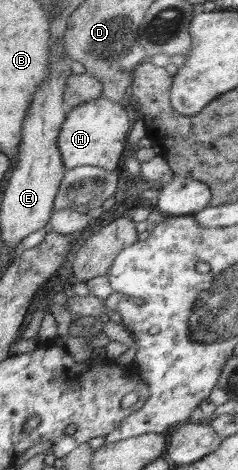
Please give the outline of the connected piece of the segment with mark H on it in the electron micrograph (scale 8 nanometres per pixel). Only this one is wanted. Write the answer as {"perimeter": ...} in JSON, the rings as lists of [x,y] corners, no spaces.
{"perimeter":[[[99,97],[72,108],[60,126],[57,147],[66,170],[84,165],[116,171],[129,135],[131,115],[118,102]]]}

